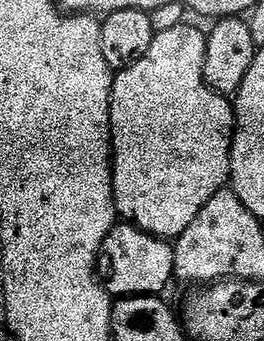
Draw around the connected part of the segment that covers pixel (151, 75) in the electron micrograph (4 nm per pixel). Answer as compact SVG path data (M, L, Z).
M190 22L173 26L173 30L155 33L149 50L133 66L118 69L111 81L111 181L113 182L113 198L115 199L116 213L126 223L136 224L154 236L162 236L164 240L174 241L185 230L189 230L189 222L201 214L201 206L213 198L213 194L224 191L231 179L231 140L235 136L235 109L232 101L222 92L213 92L205 82L205 46L207 38L204 29L194 28Z

